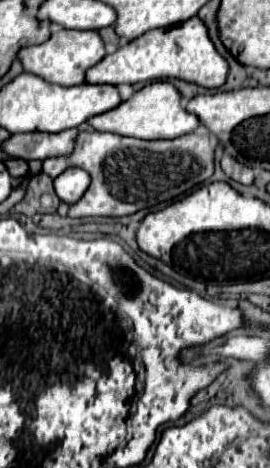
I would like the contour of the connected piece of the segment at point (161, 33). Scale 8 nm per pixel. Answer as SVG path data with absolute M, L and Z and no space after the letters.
M192 17L180 25L168 29L146 31L144 35L132 39L128 45L120 47L116 53L106 55L94 67L86 71L86 83L146 83L154 79L182 79L208 89L216 89L226 81L228 63L214 49L204 23Z

